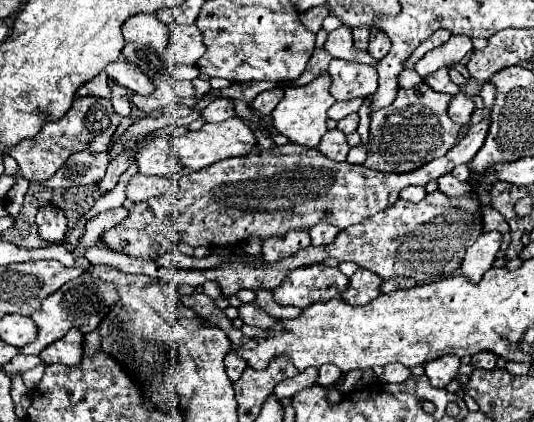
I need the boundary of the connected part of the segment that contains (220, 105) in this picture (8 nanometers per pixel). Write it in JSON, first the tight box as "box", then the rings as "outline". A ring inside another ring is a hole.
{"box":[201,99,235,123],"outline":[[[215,99],[211,105],[207,105],[201,113],[205,117],[205,121],[213,121],[213,123],[221,123],[227,121],[235,115],[235,101],[233,99]]]}

